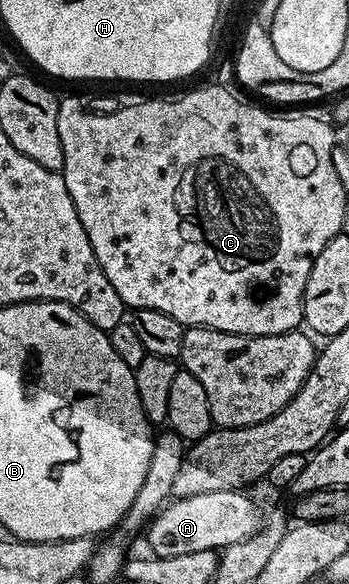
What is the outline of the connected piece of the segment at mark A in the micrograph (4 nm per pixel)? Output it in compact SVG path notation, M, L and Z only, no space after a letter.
M242 489L208 491L208 495L177 497L163 505L162 510L150 522L144 536L150 544L149 552L155 557L189 555L195 551L213 549L221 551L232 543L244 543L262 528L264 513Z

